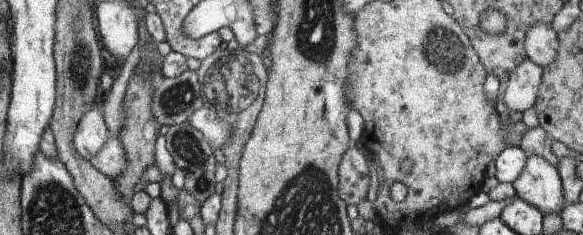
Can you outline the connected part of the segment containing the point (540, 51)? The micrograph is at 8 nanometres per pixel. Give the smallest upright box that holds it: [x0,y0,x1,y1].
[526,23,560,68]

